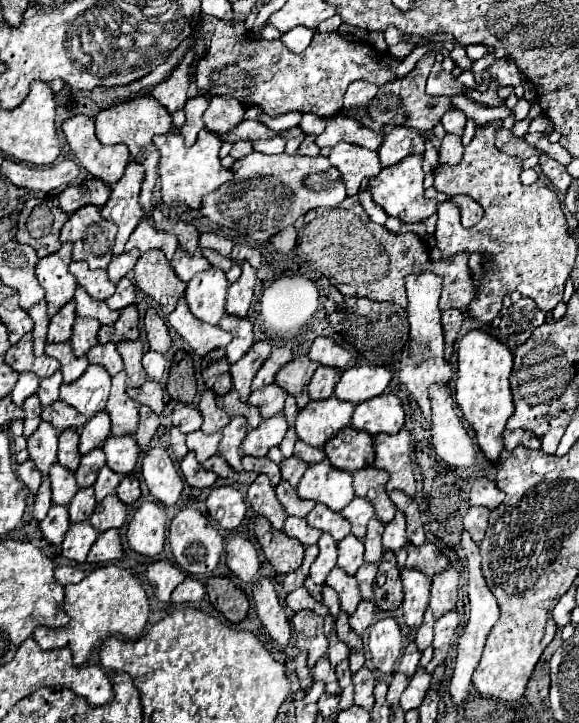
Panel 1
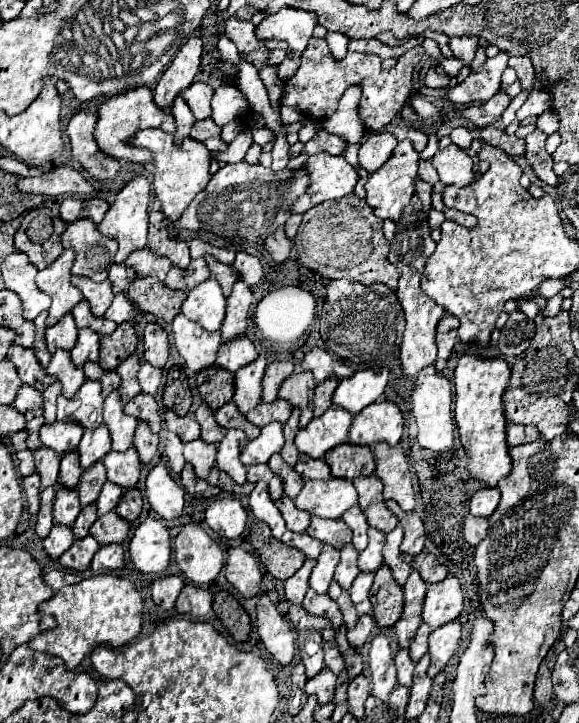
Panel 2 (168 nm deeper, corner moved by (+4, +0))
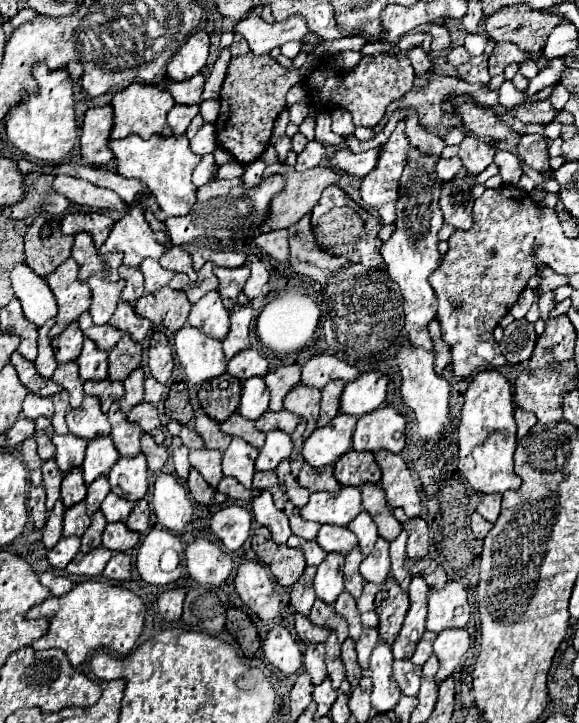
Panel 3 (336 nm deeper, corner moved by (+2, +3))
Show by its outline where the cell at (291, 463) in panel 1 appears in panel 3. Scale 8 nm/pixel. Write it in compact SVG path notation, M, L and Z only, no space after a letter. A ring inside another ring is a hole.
M282 460L276 468L276 474L278 474L278 480L280 480L280 486L284 488L286 496L290 498L290 502L296 506L296 508L302 508L306 502L308 502L308 496L310 492L306 488L302 488L298 484L298 480L290 474L290 464L288 460Z

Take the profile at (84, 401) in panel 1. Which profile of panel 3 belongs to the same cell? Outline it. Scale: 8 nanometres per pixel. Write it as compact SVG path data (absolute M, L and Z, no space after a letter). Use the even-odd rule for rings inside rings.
M86 396L80 408L70 410L66 414L66 424L72 434L86 440L110 434L108 418L100 408L100 400L96 400L94 396Z

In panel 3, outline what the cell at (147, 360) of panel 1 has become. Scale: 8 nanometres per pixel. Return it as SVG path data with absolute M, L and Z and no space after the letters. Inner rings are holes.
M148 376L144 380L144 400L150 404L158 404L164 392L164 384L160 384L158 380L152 380L152 376Z

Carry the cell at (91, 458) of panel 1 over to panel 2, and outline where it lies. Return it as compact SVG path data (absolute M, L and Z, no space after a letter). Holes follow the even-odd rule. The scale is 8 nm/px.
M96 463L94 467L90 467L90 471L82 473L82 479L78 485L78 495L80 495L82 507L96 503L104 481L106 481L106 469L102 463Z

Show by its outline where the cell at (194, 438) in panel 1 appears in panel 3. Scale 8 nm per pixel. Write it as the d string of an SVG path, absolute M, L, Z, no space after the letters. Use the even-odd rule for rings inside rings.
M200 448L200 450L190 450L190 464L202 474L202 478L210 484L210 486L218 486L220 478L222 478L222 470L220 470L220 462L222 462L222 452L220 450L210 450L210 448Z

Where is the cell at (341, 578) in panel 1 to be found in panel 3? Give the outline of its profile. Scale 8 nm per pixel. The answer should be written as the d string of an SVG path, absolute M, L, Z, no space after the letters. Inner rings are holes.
M344 590L344 592L338 596L338 600L336 600L336 604L334 604L334 610L346 618L348 628L350 628L350 638L356 642L358 636L360 636L360 632L362 632L360 612L358 612L358 608L356 608L356 600L354 600L352 596L348 596L348 592Z

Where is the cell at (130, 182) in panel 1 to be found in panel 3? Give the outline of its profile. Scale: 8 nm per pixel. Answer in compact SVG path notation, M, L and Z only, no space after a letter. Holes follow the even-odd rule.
M134 202L132 208L112 226L108 240L100 246L100 252L122 252L122 264L138 268L142 258L158 260L164 248L156 242L146 218L142 202Z

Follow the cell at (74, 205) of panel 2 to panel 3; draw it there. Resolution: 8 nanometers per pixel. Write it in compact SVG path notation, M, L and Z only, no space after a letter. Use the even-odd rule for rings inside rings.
M72 212L66 214L62 220L62 232L64 234L78 234L78 232L88 232L96 244L96 248L100 248L104 244L104 240L110 234L114 220L104 214L104 212Z

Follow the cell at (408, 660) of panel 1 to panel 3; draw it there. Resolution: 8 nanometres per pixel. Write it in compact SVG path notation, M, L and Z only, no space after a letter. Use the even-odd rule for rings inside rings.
M394 660L394 678L402 690L402 694L416 696L420 688L422 666L412 664L410 660Z

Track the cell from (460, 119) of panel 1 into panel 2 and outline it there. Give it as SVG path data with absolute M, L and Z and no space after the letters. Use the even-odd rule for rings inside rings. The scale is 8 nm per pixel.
M456 127L450 137L452 137L452 143L456 143L462 151L468 151L472 145L472 131L468 131L464 127Z

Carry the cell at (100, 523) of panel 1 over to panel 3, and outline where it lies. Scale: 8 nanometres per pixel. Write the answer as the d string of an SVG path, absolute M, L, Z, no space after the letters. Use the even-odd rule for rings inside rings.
M124 522L120 524L106 524L104 532L102 532L102 546L110 548L112 552L124 552L130 550L138 544L140 534L128 530L128 526Z

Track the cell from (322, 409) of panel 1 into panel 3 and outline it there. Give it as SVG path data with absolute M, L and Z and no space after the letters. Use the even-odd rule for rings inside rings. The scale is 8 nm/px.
M338 414L324 428L316 428L310 438L304 440L302 456L314 468L334 464L352 446L352 434L356 426L356 416Z

